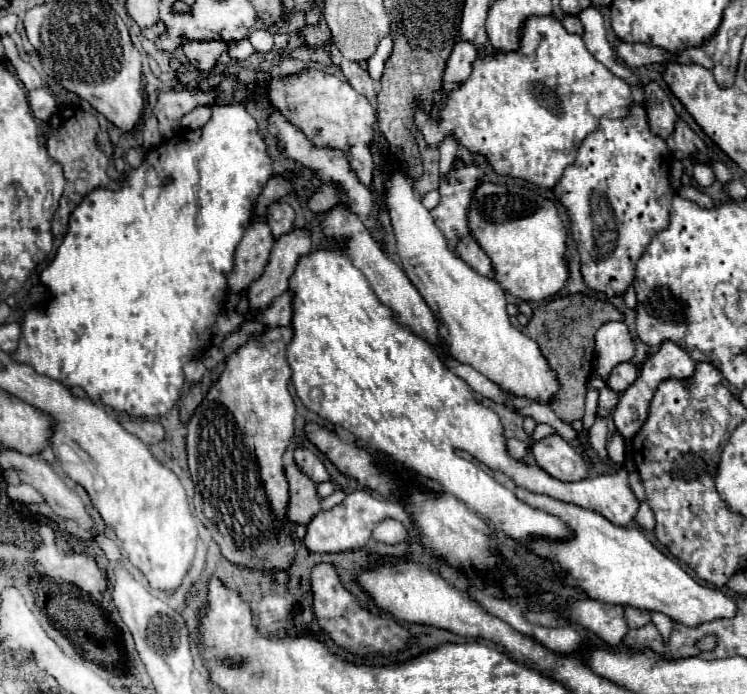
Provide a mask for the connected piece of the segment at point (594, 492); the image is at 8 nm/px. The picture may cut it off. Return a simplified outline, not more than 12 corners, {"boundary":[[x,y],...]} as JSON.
{"boundary":[[341,248],[289,280],[309,410],[513,540],[557,538],[475,462],[629,526],[624,466],[511,458],[499,416]]}

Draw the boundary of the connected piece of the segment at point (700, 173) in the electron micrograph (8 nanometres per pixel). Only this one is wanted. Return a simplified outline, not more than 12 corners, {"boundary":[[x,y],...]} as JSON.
{"boundary":[[695,164],[693,178],[699,186],[711,186],[715,174],[709,166]]}

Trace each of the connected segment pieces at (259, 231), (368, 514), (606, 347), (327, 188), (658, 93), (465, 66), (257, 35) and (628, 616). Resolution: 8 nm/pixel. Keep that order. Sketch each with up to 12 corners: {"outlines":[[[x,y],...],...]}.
{"outlines":[[[251,222],[225,272],[227,292],[245,290],[265,268],[273,232]],[[365,490],[319,512],[303,536],[311,552],[363,548],[393,518],[417,542],[409,512]],[[623,322],[595,334],[597,374],[631,360],[635,346]],[[323,184],[309,200],[311,212],[329,210],[337,202],[337,188]],[[655,82],[645,88],[645,108],[653,134],[667,140],[677,114]],[[459,40],[443,74],[443,98],[471,74],[477,48]],[[257,30],[247,38],[257,52],[273,48],[273,36]],[[625,606],[629,628],[641,628],[651,622],[647,610]]]}

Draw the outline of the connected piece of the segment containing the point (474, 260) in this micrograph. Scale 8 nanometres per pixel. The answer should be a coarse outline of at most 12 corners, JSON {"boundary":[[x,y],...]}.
{"boundary":[[461,236],[457,254],[479,274],[493,276],[491,260],[473,236]]}

